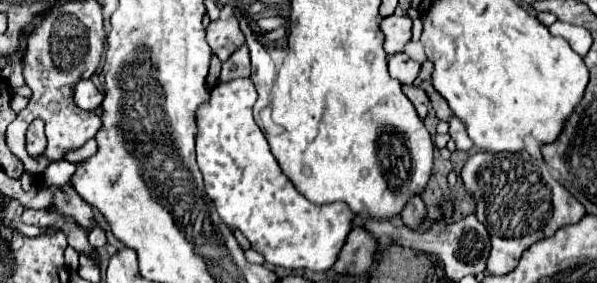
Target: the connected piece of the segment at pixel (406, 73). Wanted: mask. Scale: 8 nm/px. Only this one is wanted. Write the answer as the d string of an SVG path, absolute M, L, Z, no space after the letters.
M398 52L388 58L390 76L396 78L400 84L412 84L420 72L420 64L410 60L404 52Z

